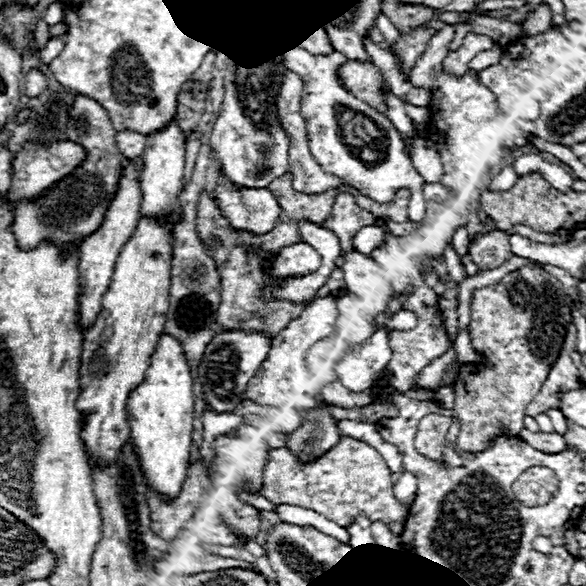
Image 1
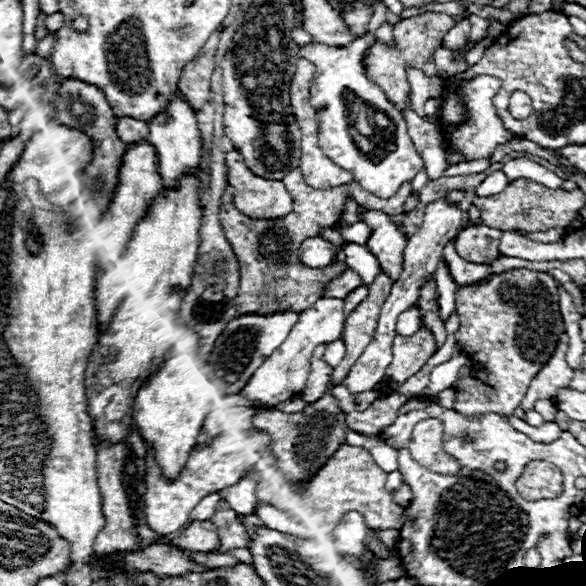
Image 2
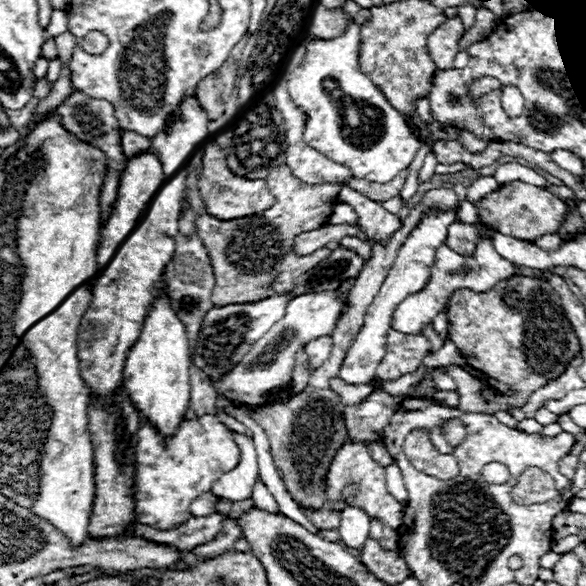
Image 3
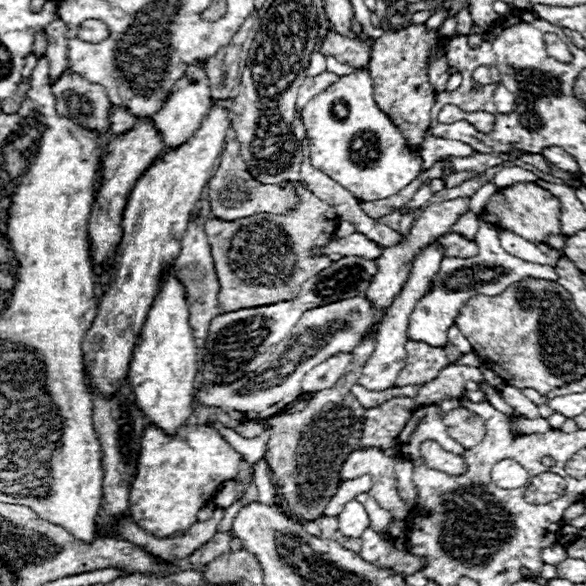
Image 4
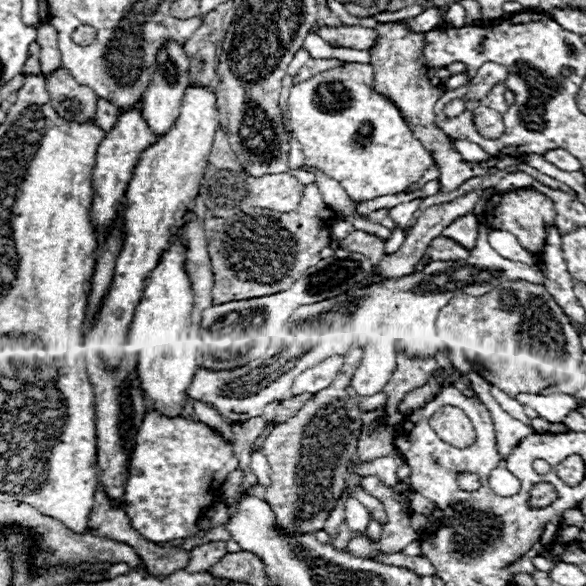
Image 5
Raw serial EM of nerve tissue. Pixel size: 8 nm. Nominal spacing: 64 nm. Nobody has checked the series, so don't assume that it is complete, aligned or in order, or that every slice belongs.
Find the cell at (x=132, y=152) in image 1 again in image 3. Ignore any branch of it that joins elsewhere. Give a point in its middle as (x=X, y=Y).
(x=133, y=144)

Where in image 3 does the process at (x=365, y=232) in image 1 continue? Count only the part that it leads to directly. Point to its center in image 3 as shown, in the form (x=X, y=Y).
(x=342, y=214)

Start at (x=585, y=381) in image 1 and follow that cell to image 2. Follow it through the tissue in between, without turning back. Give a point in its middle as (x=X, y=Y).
(x=585, y=383)

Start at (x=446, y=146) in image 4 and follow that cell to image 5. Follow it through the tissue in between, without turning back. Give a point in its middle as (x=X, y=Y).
(x=470, y=153)

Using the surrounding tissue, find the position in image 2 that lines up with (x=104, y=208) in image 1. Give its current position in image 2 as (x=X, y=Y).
(x=112, y=203)

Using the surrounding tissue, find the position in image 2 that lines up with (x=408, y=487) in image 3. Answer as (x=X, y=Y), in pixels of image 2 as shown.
(x=412, y=486)

